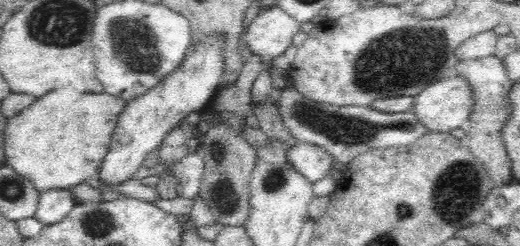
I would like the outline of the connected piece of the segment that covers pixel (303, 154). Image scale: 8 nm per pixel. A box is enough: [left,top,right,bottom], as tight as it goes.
[287,142,337,183]

